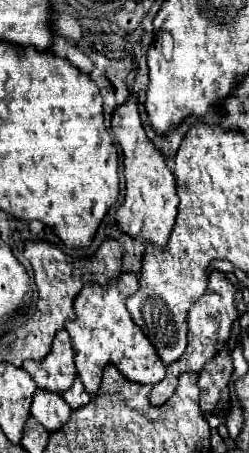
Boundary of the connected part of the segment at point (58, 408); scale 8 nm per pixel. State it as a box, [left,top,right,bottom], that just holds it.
[32,391,72,433]

